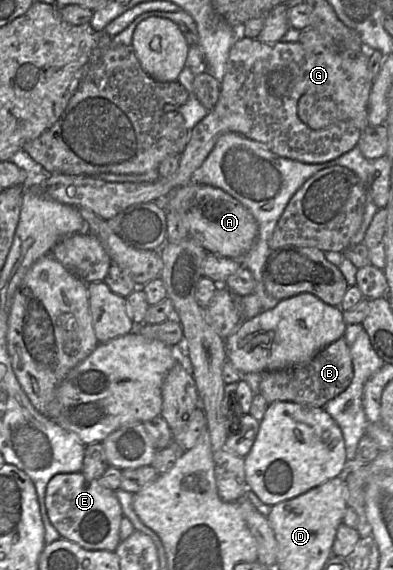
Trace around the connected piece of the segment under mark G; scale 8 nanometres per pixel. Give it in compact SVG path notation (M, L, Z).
M313 28L301 31L299 41L293 43L279 41L275 44L266 44L257 39L239 37L229 50L218 102L191 130L175 173L154 182L141 183L112 183L87 175L52 174L26 187L26 191L35 191L45 198L77 208L87 208L107 221L134 204L160 201L171 191L193 181L195 171L212 151L220 135L226 132L238 133L264 144L279 156L304 163L333 160L357 146L360 131L369 126L367 108L373 86L368 71L369 56L369 49L364 49L353 59L343 58L331 52L320 34Z

